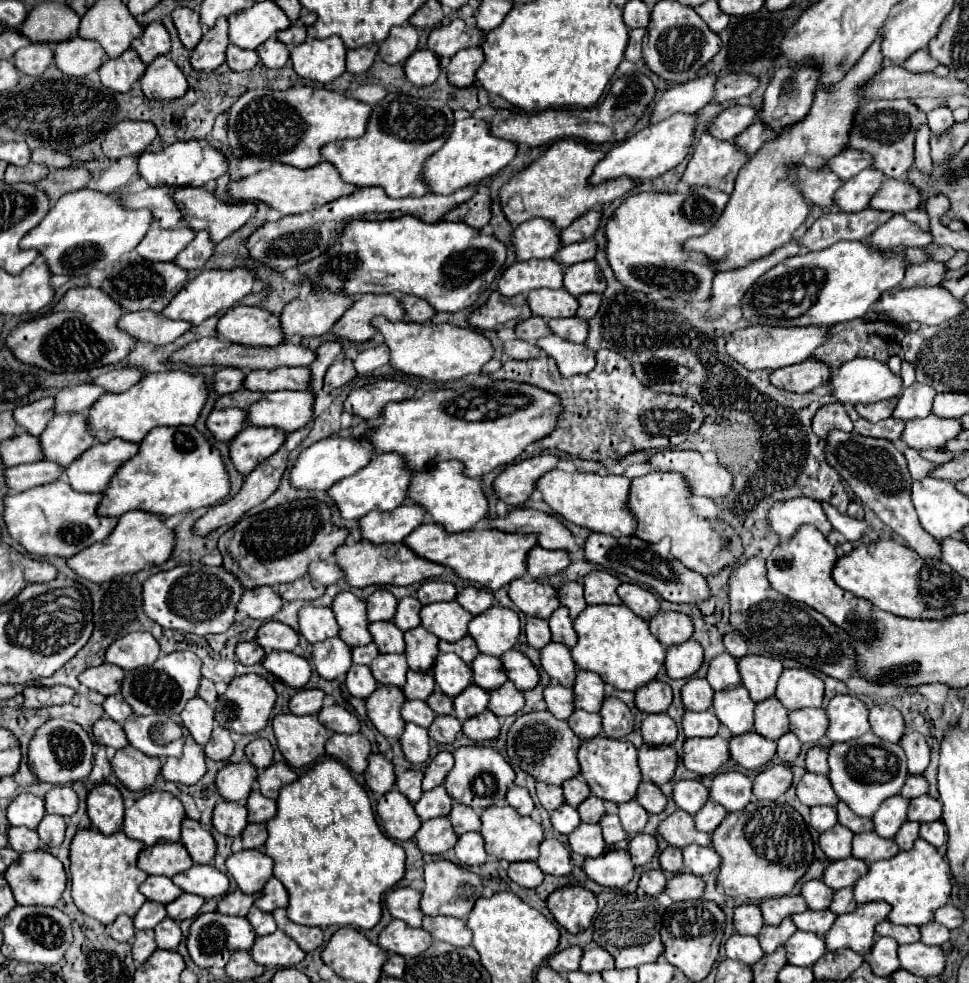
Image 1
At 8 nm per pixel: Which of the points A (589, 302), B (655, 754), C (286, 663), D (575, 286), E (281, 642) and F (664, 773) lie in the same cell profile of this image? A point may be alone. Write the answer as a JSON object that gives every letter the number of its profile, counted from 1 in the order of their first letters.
{"A":1,"B":2,"C":3,"D":4,"E":5,"F":2}

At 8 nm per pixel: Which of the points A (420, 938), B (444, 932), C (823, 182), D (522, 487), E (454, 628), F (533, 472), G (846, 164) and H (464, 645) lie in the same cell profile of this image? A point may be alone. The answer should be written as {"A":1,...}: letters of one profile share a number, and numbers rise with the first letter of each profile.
{"A":1,"B":2,"C":3,"D":4,"E":5,"F":4,"G":6,"H":7}

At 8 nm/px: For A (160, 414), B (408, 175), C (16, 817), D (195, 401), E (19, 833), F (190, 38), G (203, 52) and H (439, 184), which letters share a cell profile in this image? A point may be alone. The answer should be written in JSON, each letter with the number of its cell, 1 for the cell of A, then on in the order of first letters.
{"A":1,"B":2,"C":3,"D":1,"E":4,"F":5,"G":6,"H":7}

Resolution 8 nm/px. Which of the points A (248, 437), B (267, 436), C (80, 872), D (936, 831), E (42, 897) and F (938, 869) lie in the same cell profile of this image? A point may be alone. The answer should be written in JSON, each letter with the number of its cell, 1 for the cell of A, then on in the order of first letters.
{"A":1,"B":1,"C":2,"D":3,"E":4,"F":5}

